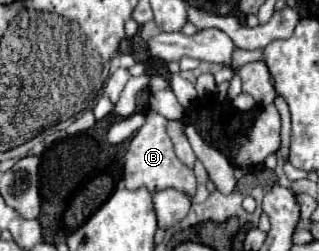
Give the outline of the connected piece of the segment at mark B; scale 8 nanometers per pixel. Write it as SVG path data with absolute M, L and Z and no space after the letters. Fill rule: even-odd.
M150 111L146 115L146 123L140 127L140 131L132 137L126 161L124 161L124 177L122 177L126 189L138 189L146 187L150 193L156 193L160 189L180 189L188 195L194 195L196 191L196 177L190 167L186 167L174 153L174 145L166 133L166 117Z

